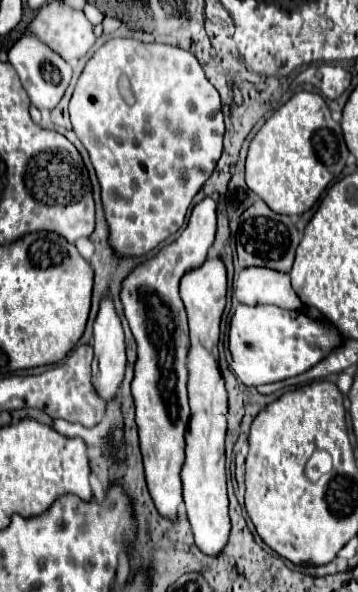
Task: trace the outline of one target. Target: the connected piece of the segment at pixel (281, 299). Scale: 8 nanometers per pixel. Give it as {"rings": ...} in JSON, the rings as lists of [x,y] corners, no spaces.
{"rings":[[[265,267],[241,269],[233,281],[233,295],[237,297],[237,301],[245,305],[277,305],[277,307],[295,309],[295,311],[303,307],[297,293],[293,293],[289,273],[277,273],[275,269],[265,269]]]}

